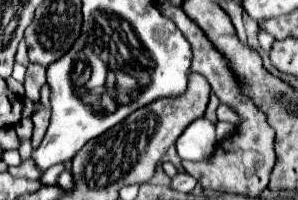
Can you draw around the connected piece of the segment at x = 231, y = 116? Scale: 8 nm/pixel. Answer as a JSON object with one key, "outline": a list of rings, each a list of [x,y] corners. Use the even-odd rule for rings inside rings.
{"outline":[[[221,104],[219,108],[217,108],[217,118],[219,120],[225,120],[225,122],[231,122],[231,124],[239,124],[239,116],[227,106],[227,104]]]}

